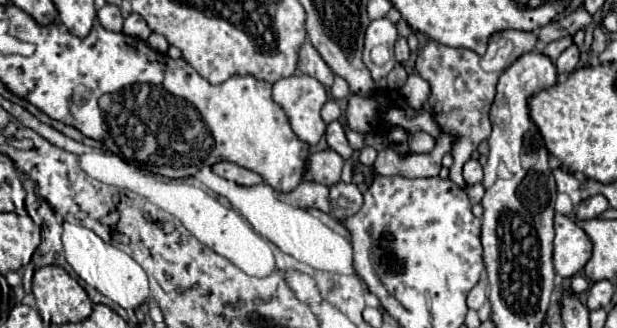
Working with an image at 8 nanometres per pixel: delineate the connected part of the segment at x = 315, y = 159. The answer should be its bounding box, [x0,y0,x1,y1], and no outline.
[307,149,343,187]

